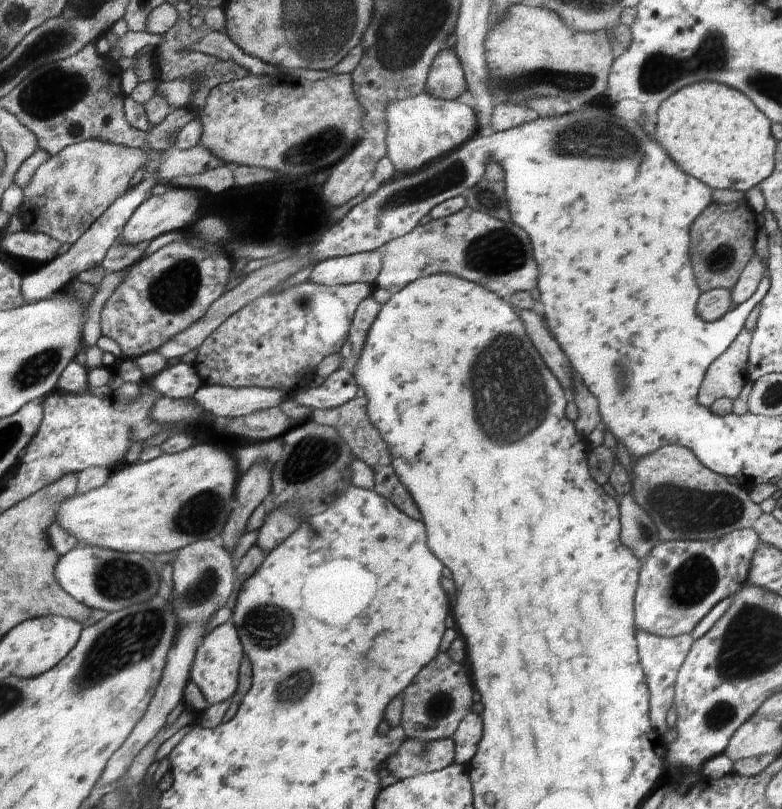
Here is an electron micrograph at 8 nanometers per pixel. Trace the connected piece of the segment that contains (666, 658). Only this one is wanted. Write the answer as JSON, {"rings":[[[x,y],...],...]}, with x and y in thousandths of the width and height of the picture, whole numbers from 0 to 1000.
{"rings":[[[812,781],[815,806],[826,836],[826,847],[830,852],[831,894],[839,905],[848,909],[853,905],[853,883],[861,873],[862,848],[866,841],[870,823],[873,823],[880,806],[886,796],[882,784],[872,784],[867,787],[841,787],[840,785],[825,781]]]}

